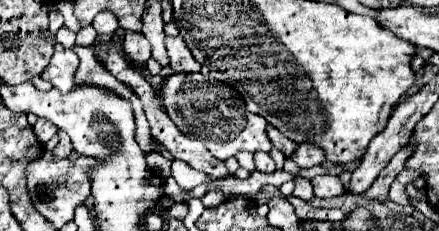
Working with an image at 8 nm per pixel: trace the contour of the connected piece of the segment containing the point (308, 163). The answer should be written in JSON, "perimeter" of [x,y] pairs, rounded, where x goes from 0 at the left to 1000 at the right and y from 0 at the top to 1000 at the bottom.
{"perimeter":[[[681,623],[677,649],[663,667],[663,693],[672,693],[672,710],[681,727],[708,727],[718,710],[736,710],[740,684],[736,684],[736,649],[731,641],[718,641],[713,623]]]}

